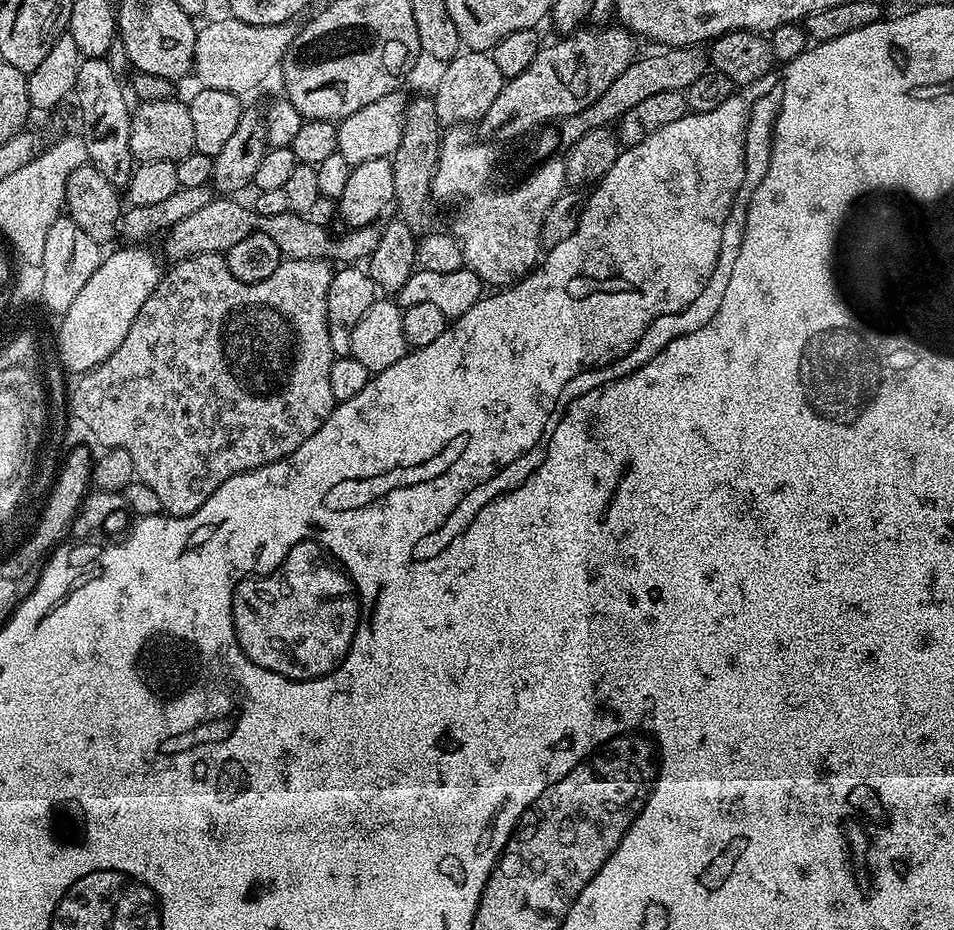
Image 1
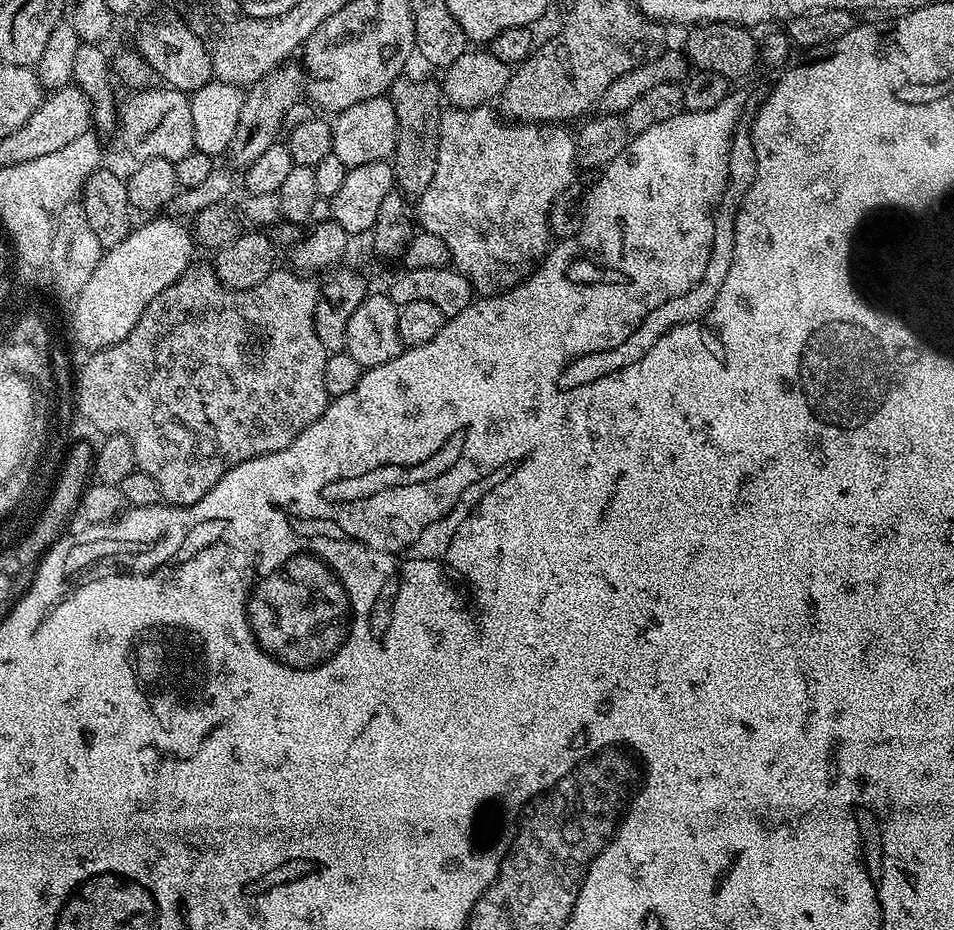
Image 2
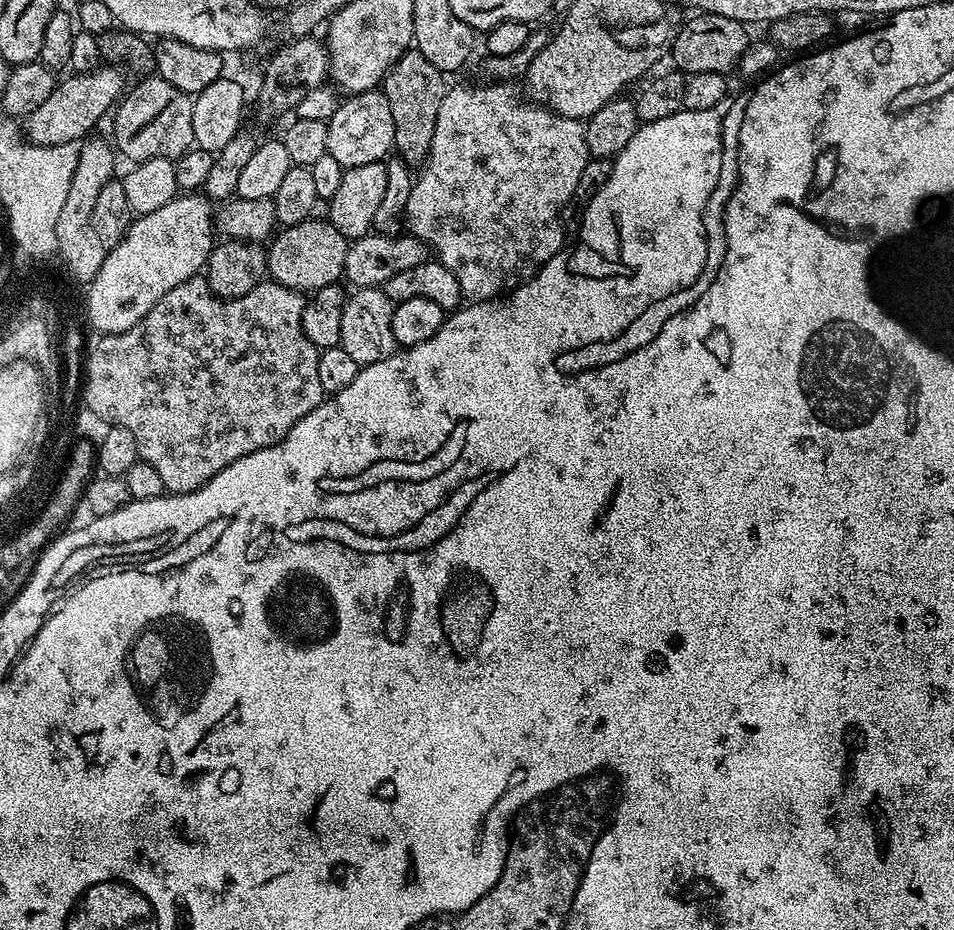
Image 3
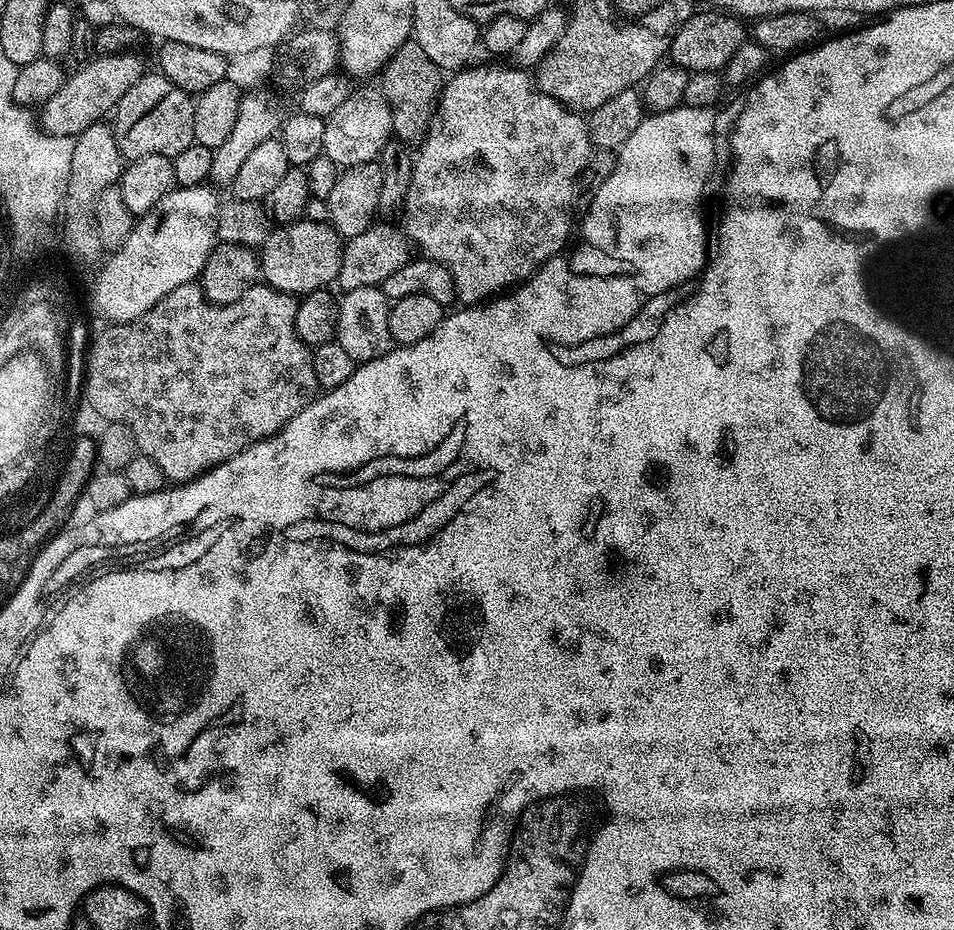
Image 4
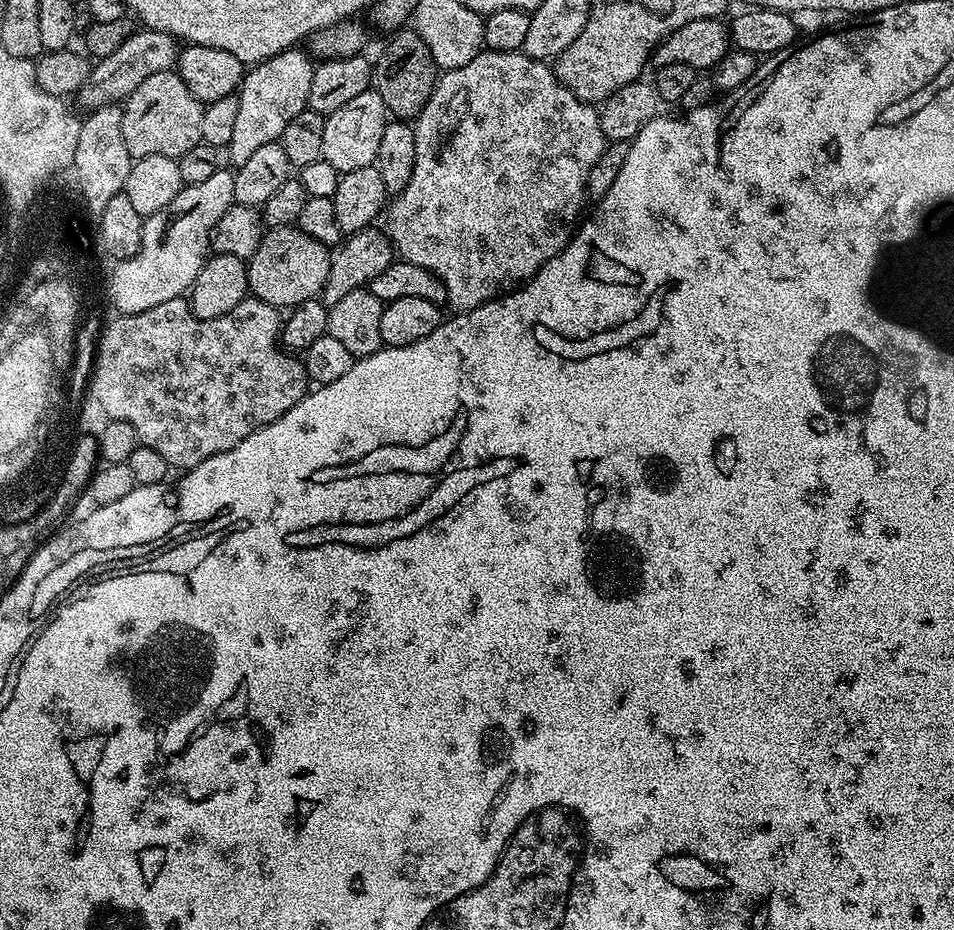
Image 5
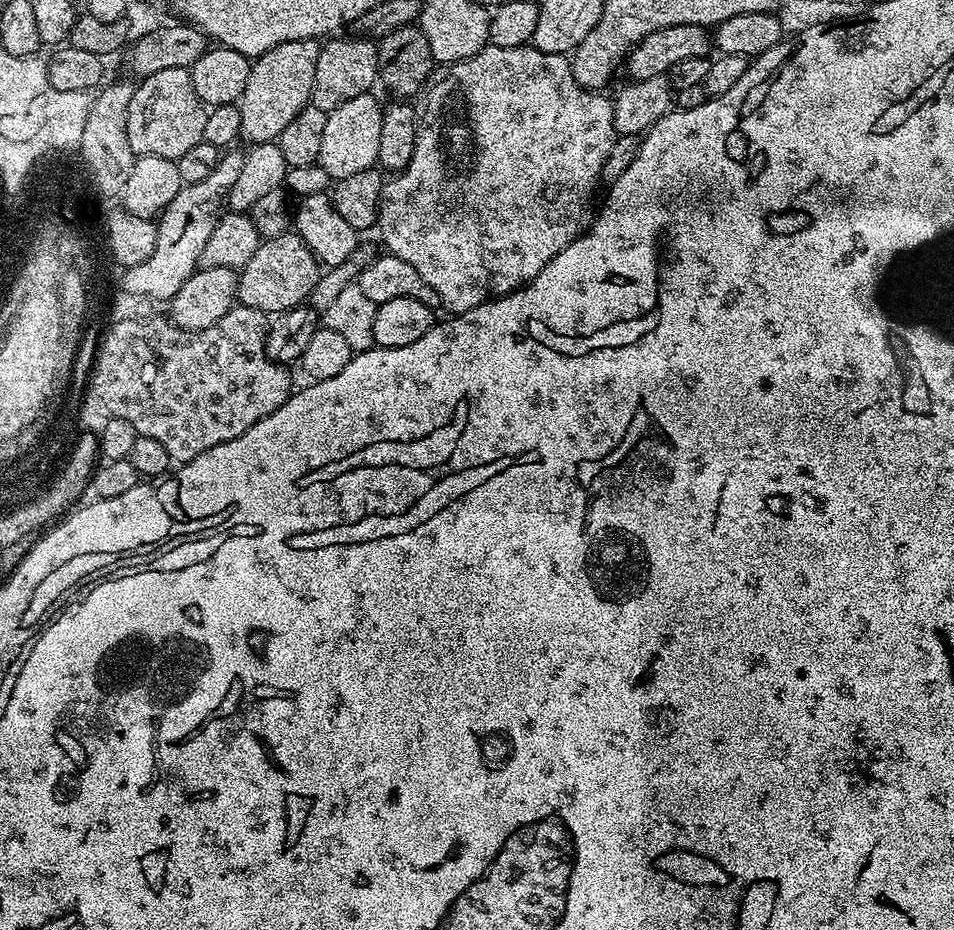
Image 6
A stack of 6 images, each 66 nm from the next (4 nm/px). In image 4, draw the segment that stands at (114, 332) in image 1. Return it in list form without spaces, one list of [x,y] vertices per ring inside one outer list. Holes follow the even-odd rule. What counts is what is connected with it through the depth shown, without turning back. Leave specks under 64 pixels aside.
[[[208,186],[198,188],[173,188],[158,206],[150,209],[146,215],[139,217],[133,223],[130,230],[130,238],[118,251],[111,253],[107,257],[108,261],[104,264],[104,269],[100,272],[100,277],[96,280],[96,308],[105,316],[105,321],[119,322],[121,320],[133,320],[150,306],[154,306],[170,290],[178,290],[178,286],[191,284],[199,277],[204,270],[204,264],[208,261],[208,255],[216,247],[216,215],[220,209],[221,197],[216,197],[211,192],[213,189]]]

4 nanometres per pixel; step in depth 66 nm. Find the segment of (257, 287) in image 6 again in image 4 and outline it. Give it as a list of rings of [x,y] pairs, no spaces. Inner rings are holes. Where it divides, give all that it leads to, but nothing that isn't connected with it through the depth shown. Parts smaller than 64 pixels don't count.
[[[301,218],[292,224],[277,225],[258,252],[263,283],[279,292],[305,296],[329,287],[339,274],[343,241],[325,221]]]

